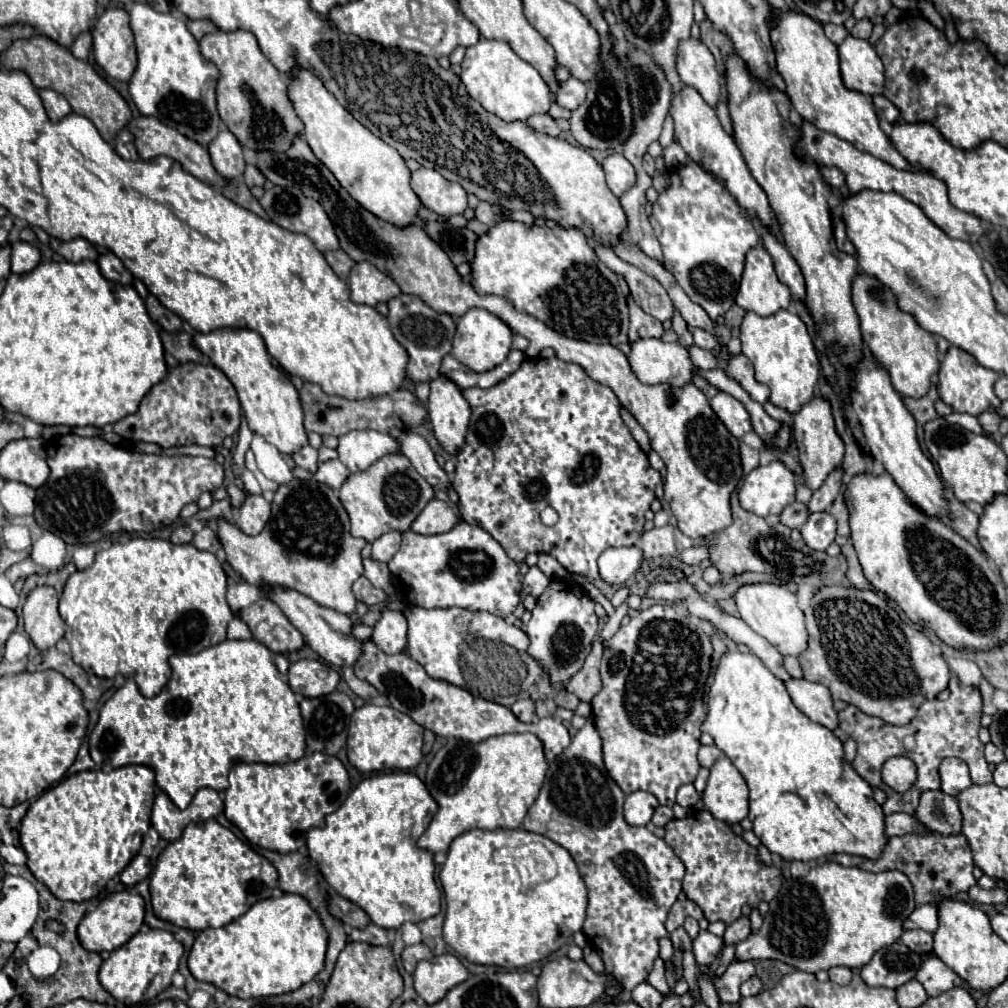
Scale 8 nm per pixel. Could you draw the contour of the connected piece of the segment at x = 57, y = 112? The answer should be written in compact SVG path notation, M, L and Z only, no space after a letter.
M41 89L39 95L41 95L41 99L43 99L43 105L45 105L45 109L47 109L49 119L59 121L59 119L63 119L65 115L71 113L71 107L69 107L67 99L65 99L61 93L57 93L57 91L53 91L53 89Z

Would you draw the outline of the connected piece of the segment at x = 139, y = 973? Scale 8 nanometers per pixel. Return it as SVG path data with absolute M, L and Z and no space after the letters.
M163 929L139 931L123 947L111 951L99 969L99 983L107 993L125 1005L137 1005L157 997L171 985L171 977L177 971L179 959L183 955L183 945Z

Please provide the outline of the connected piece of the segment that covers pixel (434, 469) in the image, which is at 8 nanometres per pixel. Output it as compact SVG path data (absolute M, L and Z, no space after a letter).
M403 431L397 437L397 441L401 443L401 453L427 479L427 483L431 483L433 487L439 487L441 491L447 493L447 489L451 487L451 479L445 473L445 469L437 465L429 443L421 435L417 435L413 431Z

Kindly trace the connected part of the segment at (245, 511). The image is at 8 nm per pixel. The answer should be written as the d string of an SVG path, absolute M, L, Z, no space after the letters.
M247 495L243 505L239 507L237 527L247 535L257 535L263 531L265 523L271 515L271 503L263 499L263 495Z

